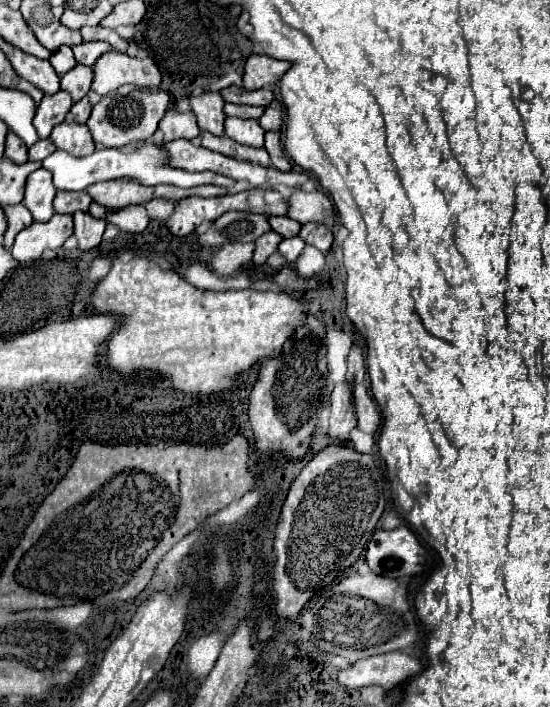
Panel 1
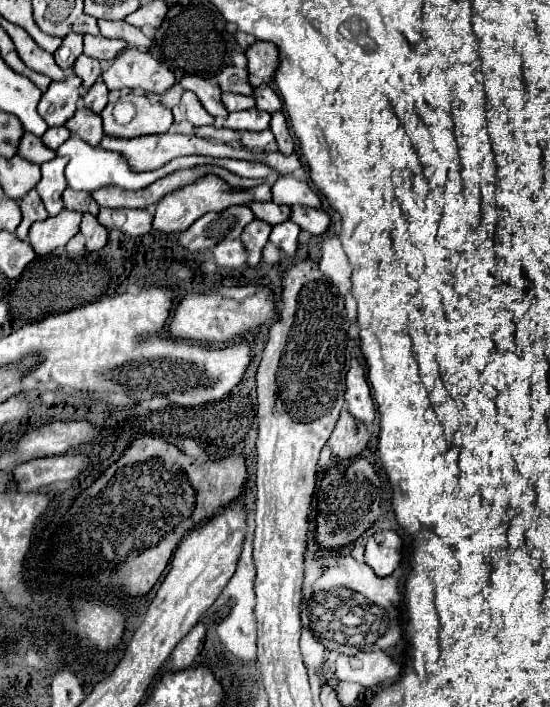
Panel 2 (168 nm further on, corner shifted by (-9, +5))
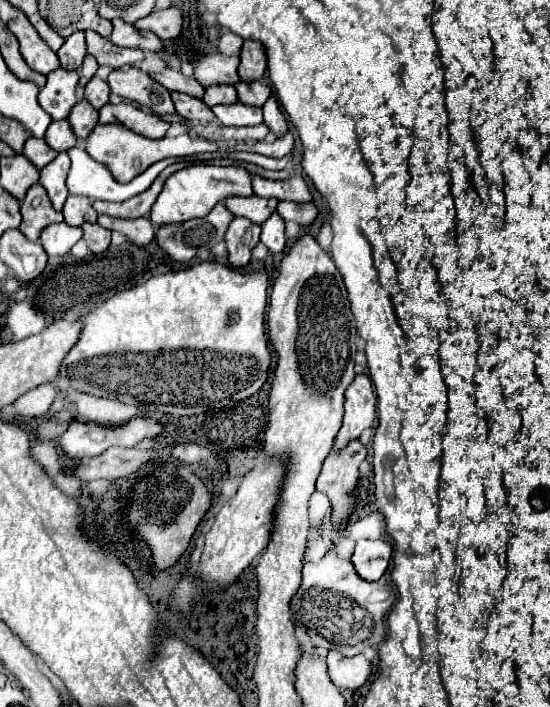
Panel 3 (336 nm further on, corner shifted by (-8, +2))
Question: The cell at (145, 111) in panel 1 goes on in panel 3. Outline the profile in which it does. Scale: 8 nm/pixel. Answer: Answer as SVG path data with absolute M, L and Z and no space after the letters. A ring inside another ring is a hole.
M123 102L117 106L105 104L99 110L99 124L123 124L129 130L133 130L135 134L141 134L141 136L153 138L153 140L159 140L161 136L165 136L165 132L171 126L167 122L161 122L159 116L147 114L129 102Z

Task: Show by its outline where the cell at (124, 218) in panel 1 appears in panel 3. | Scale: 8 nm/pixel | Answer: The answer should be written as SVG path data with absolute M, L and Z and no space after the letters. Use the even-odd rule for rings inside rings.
M99 216L99 224L107 230L117 230L117 232L125 234L137 246L149 244L155 236L155 228L149 222L149 218L123 220L123 218L113 218L113 216Z

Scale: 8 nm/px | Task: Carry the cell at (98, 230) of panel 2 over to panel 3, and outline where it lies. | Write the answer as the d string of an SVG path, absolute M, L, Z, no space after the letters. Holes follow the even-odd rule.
M83 224L83 240L87 242L89 250L99 254L99 252L105 252L107 246L109 246L109 240L111 240L111 232L101 228L99 224Z

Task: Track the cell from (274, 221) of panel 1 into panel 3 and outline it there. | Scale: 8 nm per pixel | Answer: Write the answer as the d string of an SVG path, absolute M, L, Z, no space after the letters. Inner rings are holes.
M231 196L225 198L225 208L233 216L245 216L255 224L263 224L271 212L277 208L277 198L259 198L259 196Z

